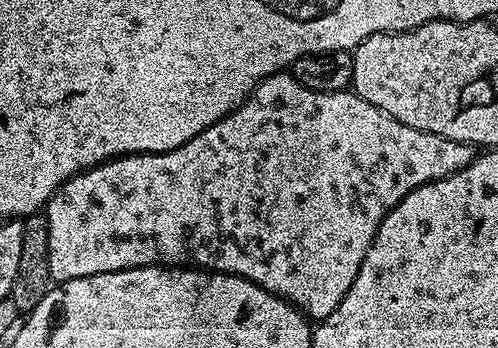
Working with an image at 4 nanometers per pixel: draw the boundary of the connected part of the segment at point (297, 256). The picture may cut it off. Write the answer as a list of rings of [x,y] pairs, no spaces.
[[[288,71],[277,72],[268,76],[233,112],[228,112],[219,122],[215,122],[207,130],[195,134],[191,142],[183,142],[175,150],[166,152],[147,152],[132,156],[119,156],[106,160],[73,176],[62,188],[57,189],[43,209],[47,222],[47,250],[49,251],[50,281],[60,282],[87,278],[104,272],[118,272],[128,268],[145,268],[149,264],[162,266],[193,266],[210,272],[230,272],[232,276],[242,276],[259,285],[271,294],[281,296],[294,304],[295,307],[309,317],[310,321],[320,322],[328,318],[331,310],[343,302],[347,290],[351,290],[351,282],[355,282],[355,274],[359,274],[359,266],[363,258],[367,258],[369,244],[375,238],[383,218],[411,190],[438,180],[444,176],[463,170],[475,158],[472,144],[455,142],[443,138],[439,134],[431,134],[427,130],[415,130],[395,118],[385,115],[371,102],[359,98],[356,92],[316,92],[307,90]]]

